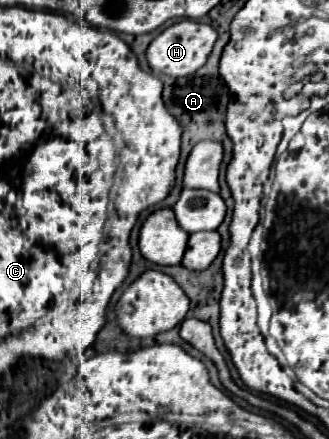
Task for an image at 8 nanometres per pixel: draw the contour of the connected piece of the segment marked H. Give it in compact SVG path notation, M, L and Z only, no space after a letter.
M181 20L181 22L175 22L173 26L165 28L149 44L149 48L145 52L147 64L149 64L149 68L155 74L165 74L165 76L173 76L173 78L177 78L177 76L189 76L189 74L197 72L205 64L205 60L207 60L207 56L209 56L209 52L213 48L213 44L215 44L215 40L217 40L217 32L209 24L205 24L205 22L199 22L199 20Z

